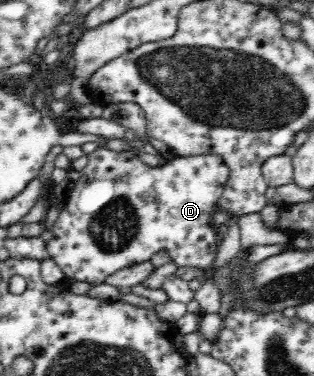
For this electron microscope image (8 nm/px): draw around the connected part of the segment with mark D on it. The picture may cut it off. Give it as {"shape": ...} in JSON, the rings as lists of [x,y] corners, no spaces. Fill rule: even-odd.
{"shape":[[[98,147],[88,155],[88,163],[80,173],[81,177],[79,177],[79,180],[73,185],[63,206],[63,211],[60,212],[59,218],[52,227],[53,237],[51,237],[47,244],[50,259],[55,261],[55,264],[61,268],[61,272],[65,274],[67,279],[70,278],[74,279],[75,282],[87,282],[91,284],[91,286],[98,286],[103,284],[107,277],[110,277],[113,273],[117,273],[120,269],[126,268],[127,266],[144,263],[159,251],[166,251],[170,254],[171,261],[177,264],[178,267],[198,267],[199,269],[208,271],[214,265],[218,253],[218,229],[212,221],[212,215],[219,210],[217,201],[223,193],[230,174],[227,164],[220,155],[207,153],[193,156],[173,156],[171,159],[168,158],[164,160],[161,165],[152,167],[141,162],[138,154],[129,150],[117,152],[115,150]]]}

